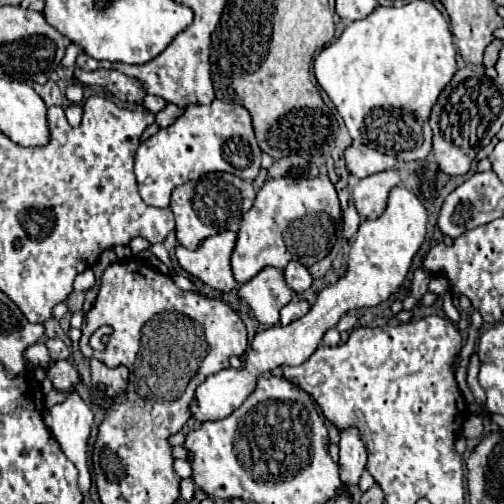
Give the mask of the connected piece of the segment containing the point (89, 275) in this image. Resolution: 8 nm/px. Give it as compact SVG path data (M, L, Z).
M91 268L89 270L83 270L79 273L73 283L74 290L88 290L90 289L96 281L95 274Z

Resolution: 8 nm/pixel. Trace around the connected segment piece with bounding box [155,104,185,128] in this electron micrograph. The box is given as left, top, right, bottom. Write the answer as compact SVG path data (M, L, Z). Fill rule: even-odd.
M167 104L165 110L161 110L161 112L155 114L155 118L157 118L157 124L159 124L161 128L167 128L167 126L171 126L183 112L185 112L185 108L179 108L179 106L175 106L175 104Z

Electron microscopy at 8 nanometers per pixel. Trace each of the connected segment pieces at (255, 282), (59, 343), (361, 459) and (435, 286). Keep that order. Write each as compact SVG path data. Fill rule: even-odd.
M265 268L239 288L239 296L251 306L261 324L275 326L279 324L279 310L289 304L295 294L287 286L283 270Z
M47 338L45 344L47 344L47 348L49 348L50 357L53 361L69 357L69 355L67 355L69 346L67 346L63 340L59 340L59 338Z
M355 428L341 432L339 442L339 468L341 468L341 482L347 488L359 484L359 478L367 464L367 450L357 434Z
M433 276L433 280L429 282L429 290L439 296L445 296L449 292L449 280L445 276Z

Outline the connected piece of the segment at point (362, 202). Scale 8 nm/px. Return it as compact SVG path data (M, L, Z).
M385 170L381 174L373 174L369 178L359 180L359 184L353 188L351 200L361 216L361 220L375 220L385 212L389 190L399 186L399 174L397 170Z

